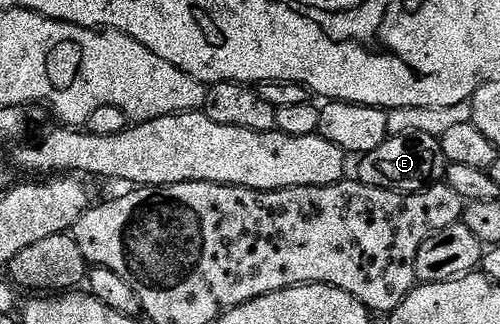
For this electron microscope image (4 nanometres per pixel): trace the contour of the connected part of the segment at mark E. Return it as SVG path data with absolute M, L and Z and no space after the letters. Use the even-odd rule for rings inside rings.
M411 133L410 135L390 135L371 154L360 156L356 178L368 185L384 191L412 193L424 191L426 187L442 182L445 178L446 161L441 148L441 140L436 135Z

